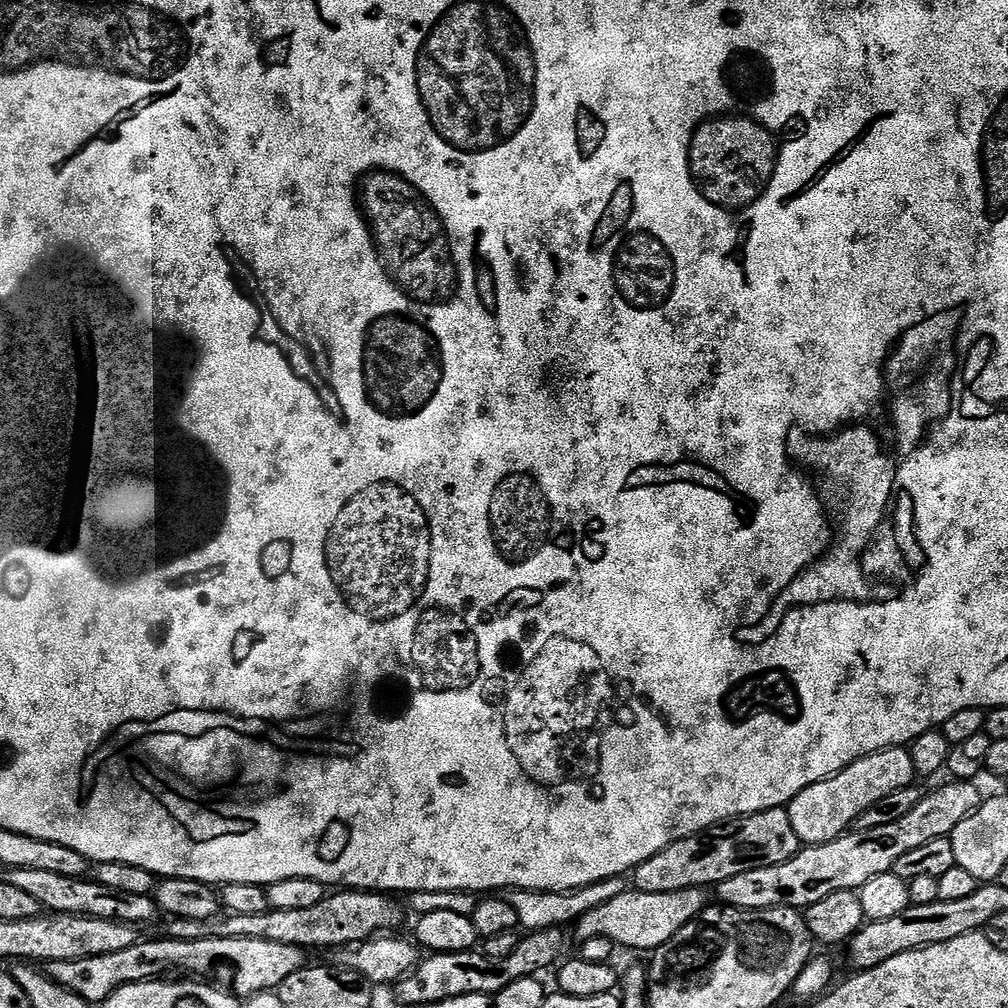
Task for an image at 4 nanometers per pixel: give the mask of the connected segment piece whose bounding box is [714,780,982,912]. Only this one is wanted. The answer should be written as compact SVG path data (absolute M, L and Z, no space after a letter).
M966 780L947 783L929 796L928 793L921 795L918 806L914 806L906 818L898 818L898 822L878 826L878 830L849 830L837 840L801 847L799 854L778 866L762 866L762 870L746 870L746 874L726 878L726 882L715 885L714 896L716 892L721 905L739 908L741 912L761 912L767 908L803 910L838 890L859 890L870 878L891 872L902 854L926 842L934 842L934 838L951 837L958 822L981 804L982 795L975 783Z

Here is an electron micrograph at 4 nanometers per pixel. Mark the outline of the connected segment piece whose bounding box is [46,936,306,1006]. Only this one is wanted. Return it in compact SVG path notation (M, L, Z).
M211 936L201 940L144 940L137 939L134 946L126 946L126 950L118 950L115 954L98 954L95 958L78 958L78 962L54 962L47 965L48 977L78 994L78 998L86 998L93 1006L103 1005L122 986L127 984L141 984L147 980L155 980L163 977L163 972L180 972L176 974L187 974L192 978L212 978L228 970L232 974L231 995L237 998L247 998L254 996L258 992L276 992L298 970L306 966L305 949L298 946L286 946L282 942L258 942L254 938L222 938L221 936Z

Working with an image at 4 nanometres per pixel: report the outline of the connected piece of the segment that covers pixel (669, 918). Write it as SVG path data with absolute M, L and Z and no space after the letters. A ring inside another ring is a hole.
M683 888L666 894L646 894L635 890L625 890L618 898L610 898L606 906L598 906L598 910L590 910L590 914L582 914L582 918L574 925L577 941L590 938L610 938L613 946L620 944L624 948L637 948L640 952L651 954L660 948L682 926L700 918L701 912L709 907L709 893L703 888Z

